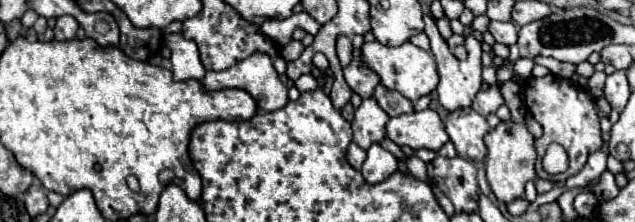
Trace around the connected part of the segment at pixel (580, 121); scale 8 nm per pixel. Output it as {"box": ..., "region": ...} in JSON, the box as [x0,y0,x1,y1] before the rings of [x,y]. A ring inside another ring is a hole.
{"box":[524,74,602,182],"region":[[[548,74],[544,78],[528,78],[526,84],[524,84],[524,106],[528,108],[528,112],[542,126],[542,136],[534,140],[534,148],[538,152],[538,158],[536,158],[536,174],[540,178],[550,180],[550,182],[562,182],[562,180],[578,174],[582,170],[582,166],[586,164],[588,156],[602,146],[596,102],[594,102],[594,98],[582,86],[574,84],[572,80],[558,78],[554,74]],[[552,142],[560,144],[568,152],[568,158],[570,158],[568,170],[564,174],[556,174],[556,176],[546,174],[544,168],[542,168],[542,158],[546,154],[546,148]]]}

